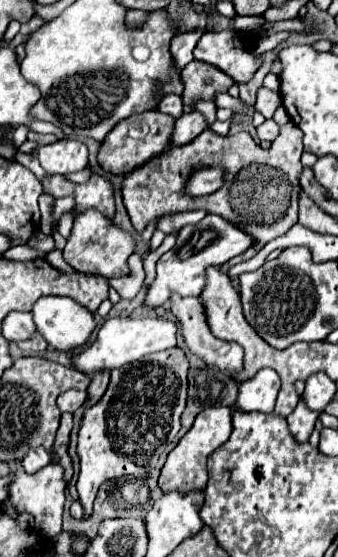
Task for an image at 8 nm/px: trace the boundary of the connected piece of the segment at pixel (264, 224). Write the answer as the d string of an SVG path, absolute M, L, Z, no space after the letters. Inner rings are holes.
M294 123L282 125L280 135L276 137L276 141L268 151L260 149L248 133L220 137L214 131L206 129L192 143L172 147L170 151L166 151L166 155L160 155L154 161L140 167L138 171L130 173L122 183L124 207L138 233L142 233L142 229L148 225L150 219L178 211L206 209L206 213L216 213L232 221L236 227L250 233L256 239L256 245L248 249L244 255L234 257L230 263L222 265L220 269L226 273L228 267L244 259L250 259L250 255L256 255L256 251L262 245L284 235L292 225L298 223L298 193L300 193L298 175L302 173L300 155L302 155L302 131ZM200 165L222 165L226 173L224 187L206 197L182 195L184 187L182 183L186 183L186 175L190 175L190 171Z

